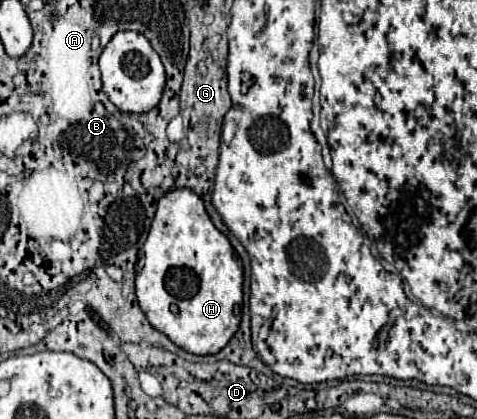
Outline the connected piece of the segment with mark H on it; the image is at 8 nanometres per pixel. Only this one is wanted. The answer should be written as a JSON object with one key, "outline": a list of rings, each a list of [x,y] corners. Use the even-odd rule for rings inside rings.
{"outline":[[[189,188],[169,190],[157,206],[147,242],[141,248],[141,258],[137,262],[135,294],[141,310],[145,312],[149,324],[163,332],[169,340],[191,354],[217,354],[239,330],[241,318],[233,312],[235,304],[243,300],[243,262],[233,250],[227,236],[223,236],[205,212],[203,200]],[[171,304],[179,306],[179,314],[171,312]]]}

